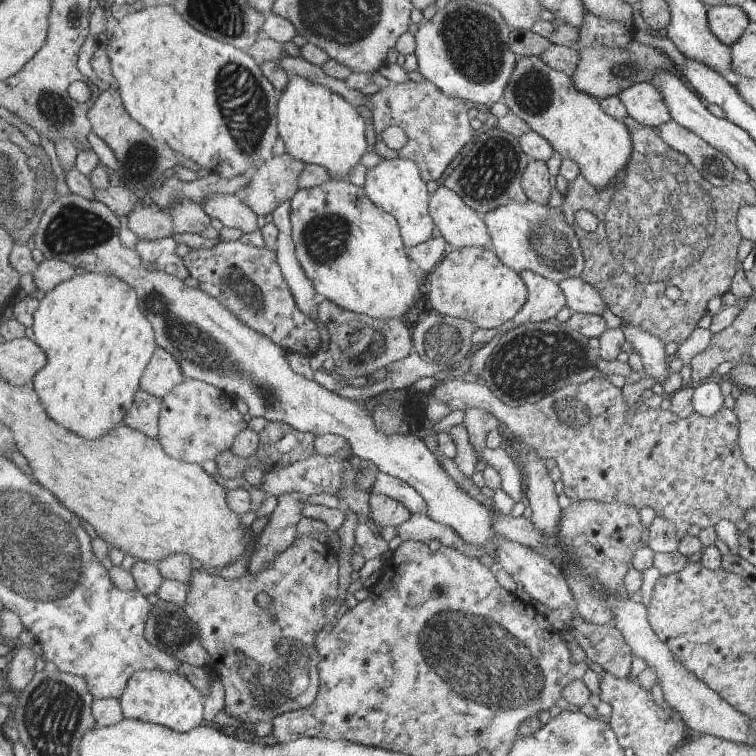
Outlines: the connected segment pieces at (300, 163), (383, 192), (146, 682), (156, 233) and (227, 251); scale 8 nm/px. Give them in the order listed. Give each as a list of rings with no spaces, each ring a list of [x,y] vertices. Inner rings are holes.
[[[284,152],[275,155],[258,168],[242,191],[246,203],[259,215],[267,216],[300,189],[300,178],[307,166],[304,160]]]
[[[383,159],[377,166],[367,170],[364,189],[377,206],[397,217],[407,247],[416,247],[433,236],[435,223],[430,212],[429,188],[416,161]]]
[[[140,670],[129,679],[120,701],[127,719],[165,725],[180,733],[192,731],[203,724],[205,696],[177,671]]]
[[[138,205],[127,216],[129,229],[138,239],[154,241],[169,237],[175,232],[169,212],[154,205]]]
[[[239,239],[220,241],[214,247],[190,251],[183,260],[205,292],[218,298],[244,323],[270,336],[286,351],[298,352],[309,358],[320,351],[319,326],[298,307],[278,254],[273,249],[267,246],[259,248]]]

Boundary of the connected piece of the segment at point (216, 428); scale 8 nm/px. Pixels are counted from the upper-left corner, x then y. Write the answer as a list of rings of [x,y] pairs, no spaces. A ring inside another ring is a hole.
[[[186,378],[164,398],[158,436],[164,449],[176,459],[200,465],[231,449],[237,435],[247,428],[245,418],[237,412],[231,398],[217,385]]]

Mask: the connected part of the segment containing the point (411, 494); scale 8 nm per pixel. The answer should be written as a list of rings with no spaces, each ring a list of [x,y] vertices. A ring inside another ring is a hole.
[[[378,471],[371,487],[372,493],[390,496],[401,501],[413,515],[417,513],[426,514],[427,512],[426,500],[419,494],[419,491],[399,477]]]

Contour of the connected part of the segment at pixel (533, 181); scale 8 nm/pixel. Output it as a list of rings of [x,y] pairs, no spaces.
[[[531,160],[524,172],[523,186],[531,201],[547,204],[553,196],[551,174],[545,161]]]

